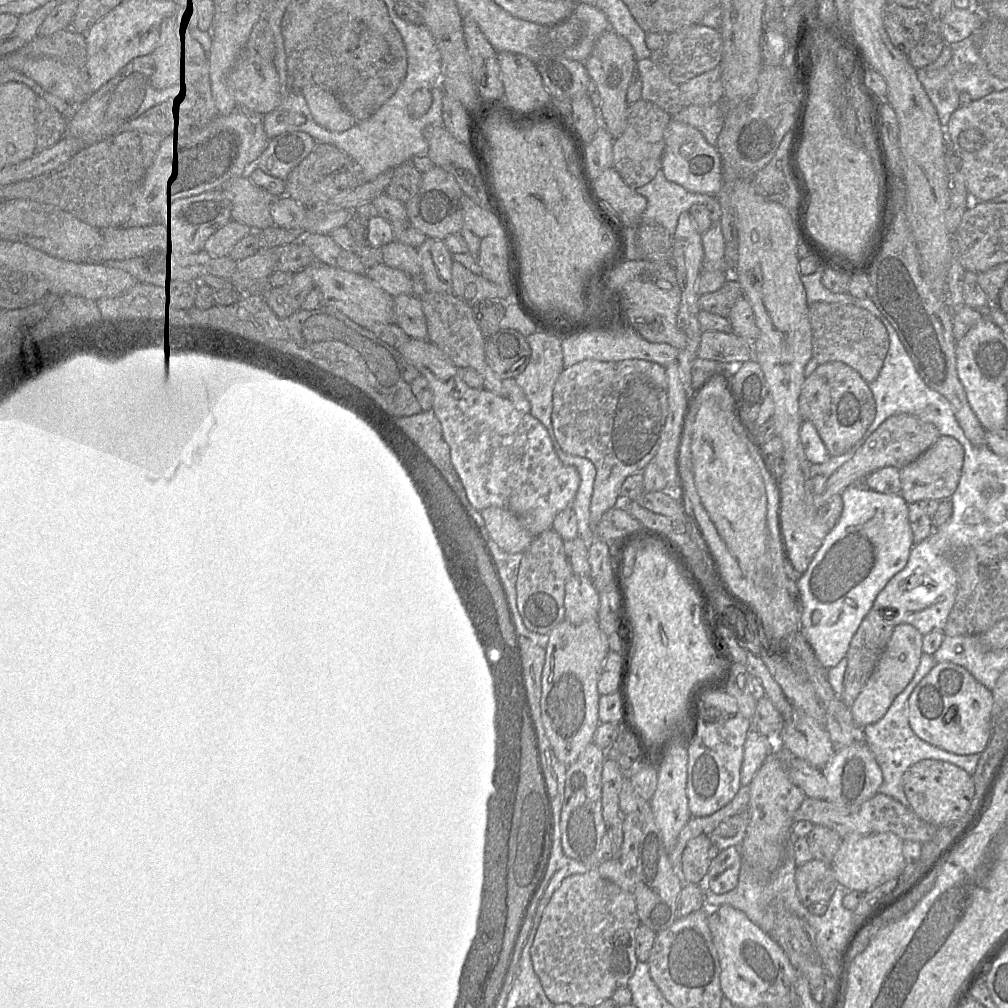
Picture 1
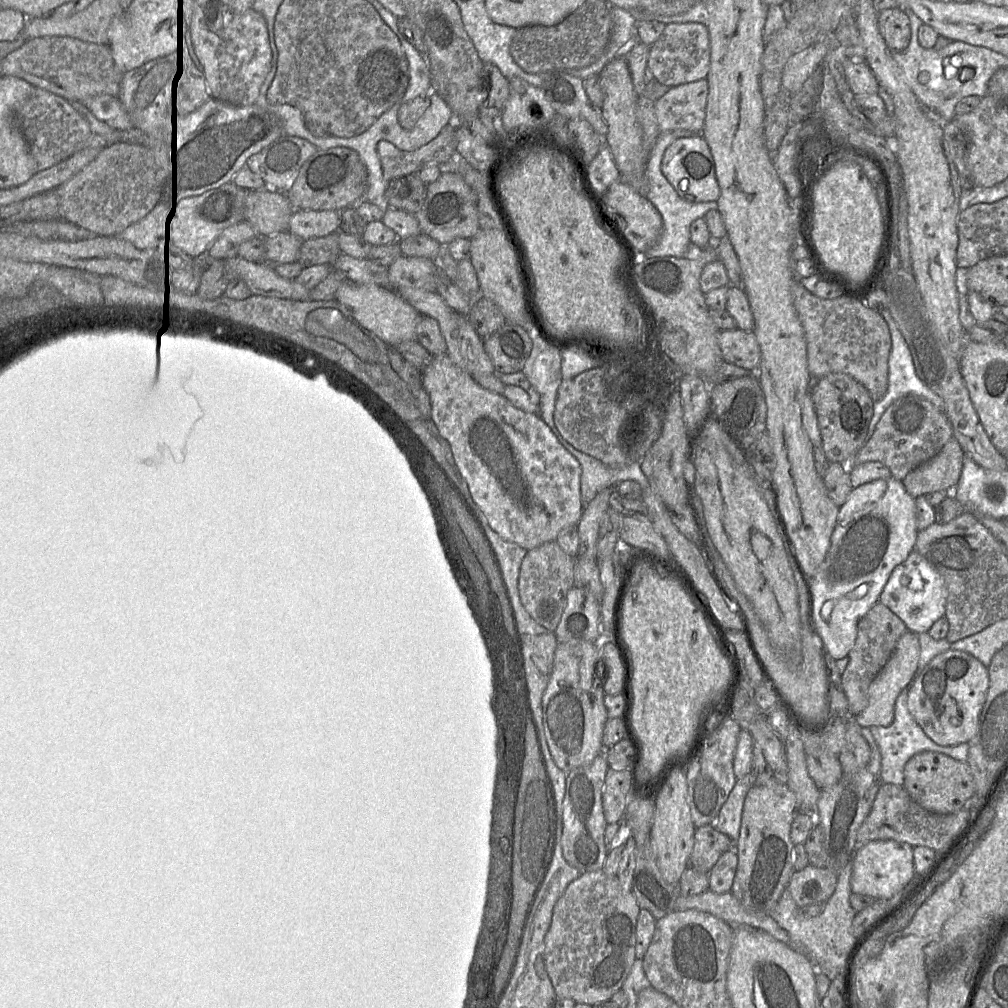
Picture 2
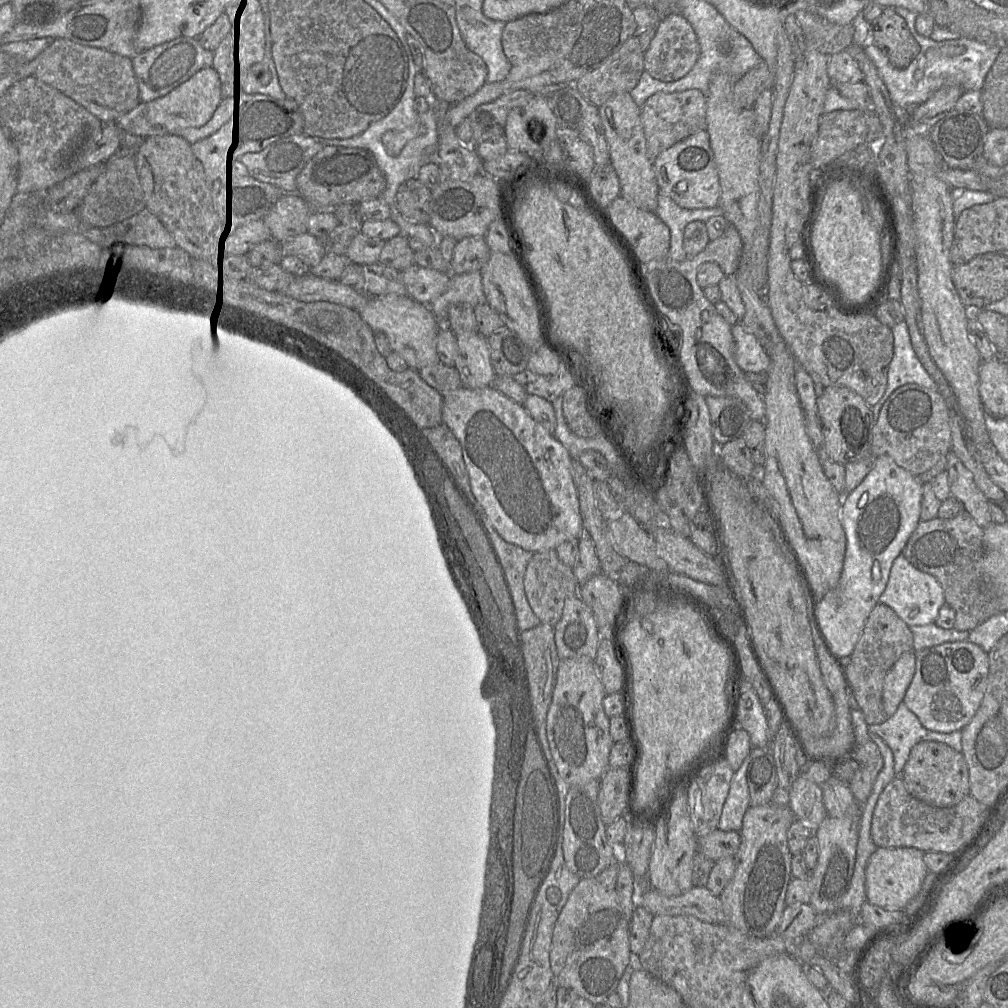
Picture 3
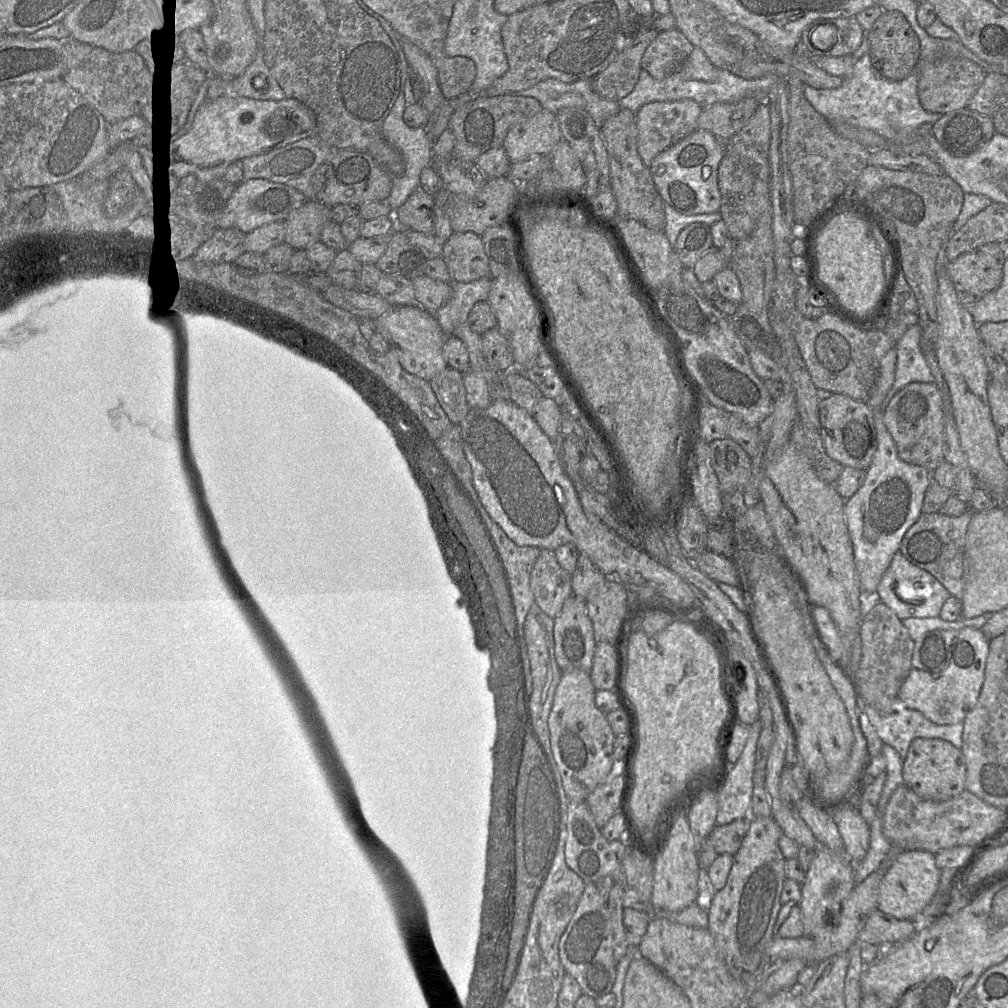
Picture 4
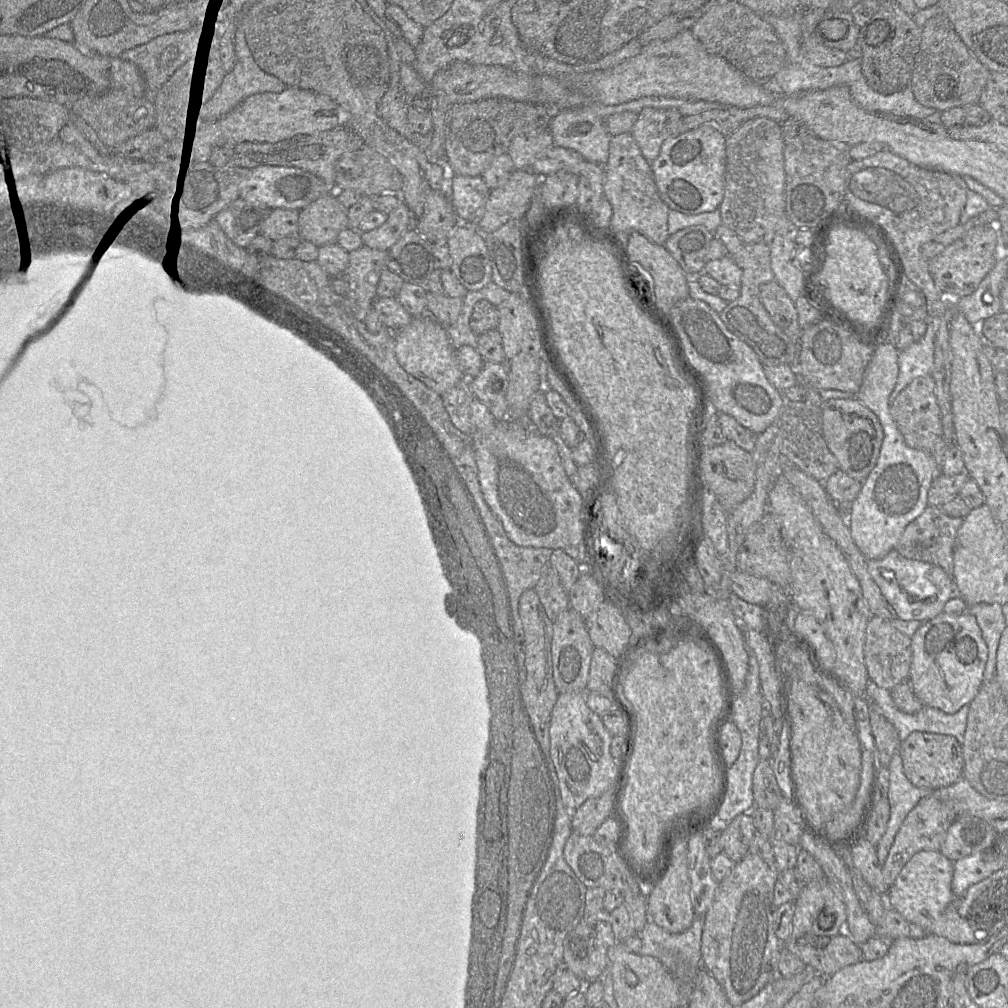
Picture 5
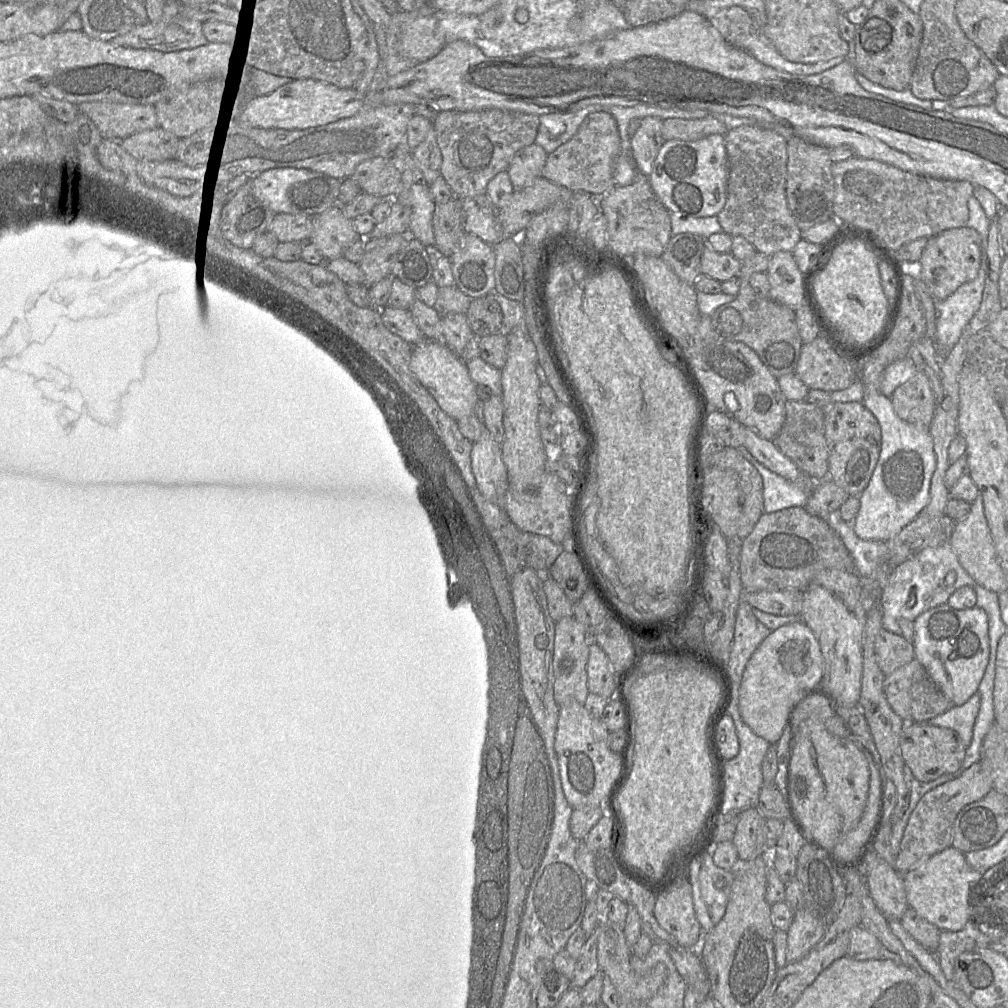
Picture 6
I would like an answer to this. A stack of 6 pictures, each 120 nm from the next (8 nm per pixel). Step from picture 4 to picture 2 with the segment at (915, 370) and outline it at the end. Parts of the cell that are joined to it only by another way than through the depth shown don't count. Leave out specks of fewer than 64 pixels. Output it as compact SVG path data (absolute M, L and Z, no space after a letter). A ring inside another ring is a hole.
M888 309L877 311L888 325L891 335L891 351L888 359L888 388L884 397L874 402L873 417L867 438L871 438L884 411L898 398L915 394L930 401L944 411L944 400L930 390L917 376L909 347Z

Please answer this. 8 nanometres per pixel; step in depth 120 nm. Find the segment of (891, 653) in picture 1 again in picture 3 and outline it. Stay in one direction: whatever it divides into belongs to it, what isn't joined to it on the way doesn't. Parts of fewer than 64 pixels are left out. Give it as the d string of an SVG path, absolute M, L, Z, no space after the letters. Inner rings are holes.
M915 651L904 652L889 670L884 679L882 703L887 718L893 716L915 673Z

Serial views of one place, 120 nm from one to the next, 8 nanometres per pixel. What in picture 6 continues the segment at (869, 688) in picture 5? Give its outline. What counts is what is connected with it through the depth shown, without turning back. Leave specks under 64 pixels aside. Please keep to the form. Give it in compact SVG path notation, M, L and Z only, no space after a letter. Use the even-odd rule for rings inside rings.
M978 691L961 706L954 706L944 713L928 721L938 727L955 730L961 737L965 748L971 743L973 728L980 708L980 694Z

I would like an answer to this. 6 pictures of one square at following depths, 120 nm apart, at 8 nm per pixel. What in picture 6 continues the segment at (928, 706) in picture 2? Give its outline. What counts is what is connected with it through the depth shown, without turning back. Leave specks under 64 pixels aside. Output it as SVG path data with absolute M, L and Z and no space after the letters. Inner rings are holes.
M945 603L920 614L914 621L914 628L914 658L953 706L963 705L978 691L989 661L986 612L977 606L958 610Z

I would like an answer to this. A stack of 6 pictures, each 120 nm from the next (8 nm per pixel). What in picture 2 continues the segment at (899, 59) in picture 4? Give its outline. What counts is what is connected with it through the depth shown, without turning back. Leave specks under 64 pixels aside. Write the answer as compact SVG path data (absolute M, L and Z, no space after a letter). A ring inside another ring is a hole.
M888 8L878 15L878 28L891 52L906 50L911 39L910 21L900 8Z

